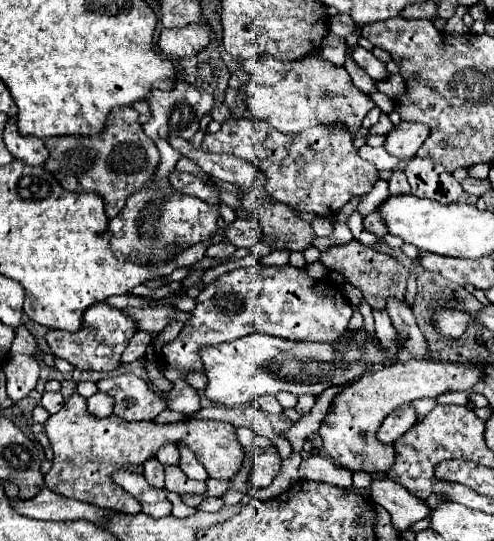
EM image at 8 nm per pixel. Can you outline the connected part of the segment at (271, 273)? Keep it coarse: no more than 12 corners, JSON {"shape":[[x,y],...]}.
{"shape":[[292,265],[224,273],[160,351],[166,409],[200,409],[202,347],[254,331],[336,341],[340,285]]}

